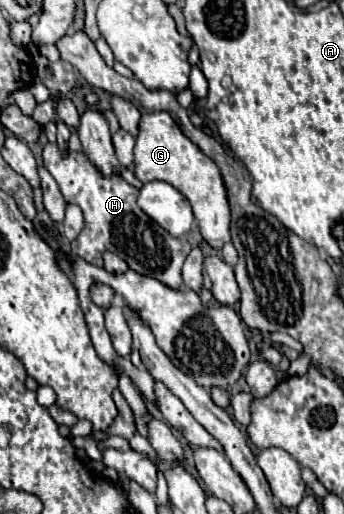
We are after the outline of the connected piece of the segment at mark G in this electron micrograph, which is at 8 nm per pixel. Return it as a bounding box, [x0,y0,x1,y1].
[134,112,230,250]

